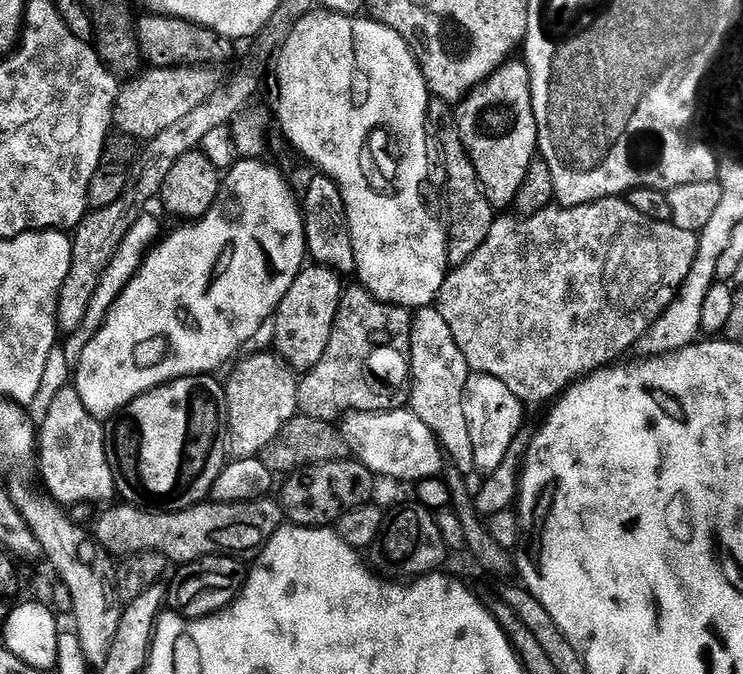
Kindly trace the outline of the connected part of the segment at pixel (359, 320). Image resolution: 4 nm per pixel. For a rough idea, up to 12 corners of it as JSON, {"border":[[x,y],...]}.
{"border":[[340,295],[299,411],[336,422],[412,395],[409,309]]}

